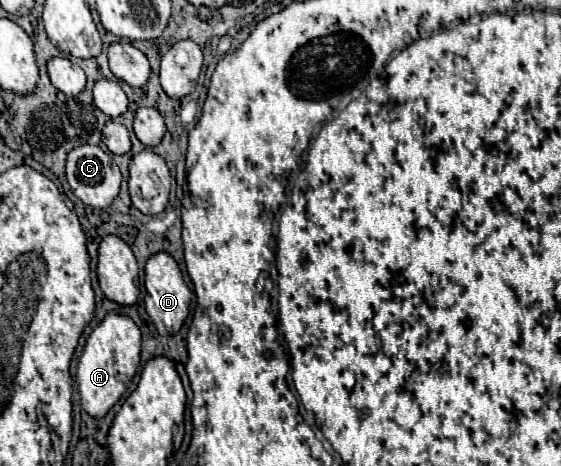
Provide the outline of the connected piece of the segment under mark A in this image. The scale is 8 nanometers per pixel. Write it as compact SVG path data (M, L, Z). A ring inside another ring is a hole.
M107 312L105 318L87 336L83 354L79 358L77 376L75 376L79 384L81 406L87 414L101 418L123 396L123 392L127 390L127 384L137 372L137 366L141 360L139 354L141 354L141 332L137 324L125 314Z

